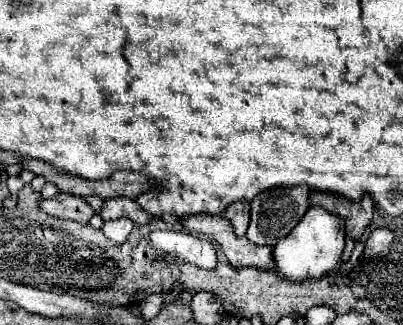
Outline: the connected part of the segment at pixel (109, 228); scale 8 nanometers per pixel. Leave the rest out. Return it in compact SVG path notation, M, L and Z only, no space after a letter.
M114 219L114 221L104 221L102 231L110 241L114 241L116 245L122 245L128 239L132 227L134 227L134 223L128 219Z

